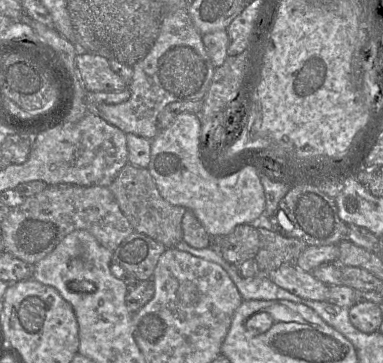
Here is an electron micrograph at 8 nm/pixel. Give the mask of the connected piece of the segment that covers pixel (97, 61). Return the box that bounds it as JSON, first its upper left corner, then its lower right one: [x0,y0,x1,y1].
[76,52,127,92]

